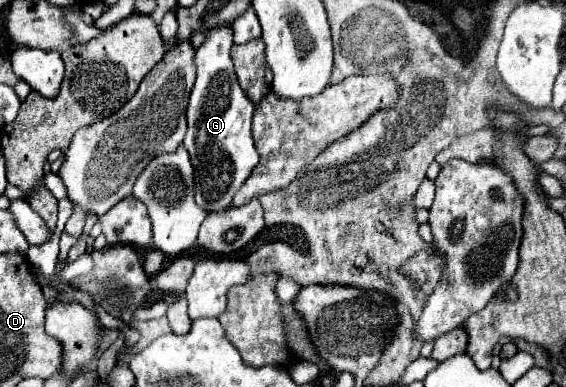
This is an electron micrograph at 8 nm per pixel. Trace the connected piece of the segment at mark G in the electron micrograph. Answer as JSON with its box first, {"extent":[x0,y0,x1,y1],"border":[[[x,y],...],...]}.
{"extent":[184,24,258,212],"border":[[[232,24],[210,28],[204,36],[204,44],[196,50],[198,74],[188,102],[188,132],[184,136],[184,146],[194,162],[198,206],[220,212],[230,206],[238,188],[258,164],[258,152],[252,140],[254,104],[242,94],[230,60],[230,48],[234,44]]]}

